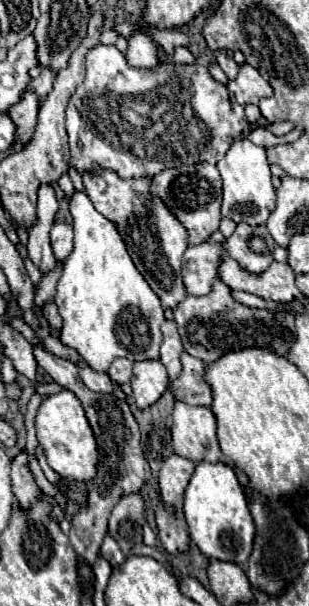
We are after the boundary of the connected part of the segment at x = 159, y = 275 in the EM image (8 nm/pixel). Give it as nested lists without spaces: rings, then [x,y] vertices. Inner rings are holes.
[[[103,169],[83,175],[83,185],[93,207],[117,223],[135,267],[161,299],[161,307],[175,309],[187,297],[181,277],[181,257],[187,249],[187,231],[179,225],[179,221],[175,221],[175,217],[171,217],[169,209],[161,201],[155,201],[155,197],[147,193],[149,183],[149,177],[123,181],[115,177],[115,173]]]

